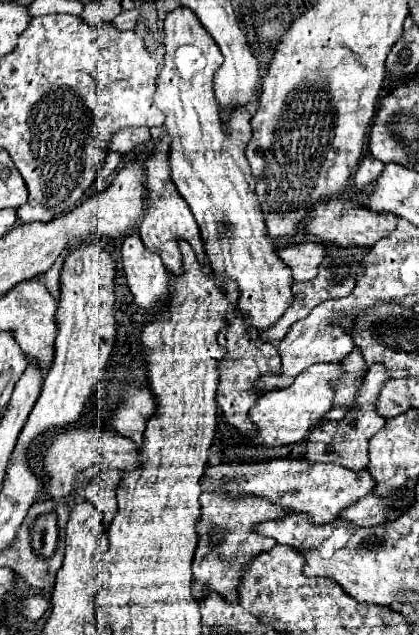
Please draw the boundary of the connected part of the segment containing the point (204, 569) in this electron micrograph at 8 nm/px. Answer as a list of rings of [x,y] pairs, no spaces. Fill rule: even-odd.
[[[203,491],[201,497],[201,521],[197,525],[199,533],[199,545],[193,559],[193,595],[195,599],[201,597],[201,593],[207,591],[219,591],[227,601],[237,601],[237,587],[241,579],[241,569],[247,565],[257,553],[269,551],[275,547],[275,539],[263,537],[255,531],[255,525],[265,521],[275,521],[285,515],[291,515],[291,511],[283,511],[283,507],[275,507],[275,503],[267,503],[267,499],[259,499],[255,495],[243,495],[243,499],[227,499],[227,495],[215,495],[215,491]],[[217,529],[221,535],[221,545],[211,547],[209,545],[209,533]]]

